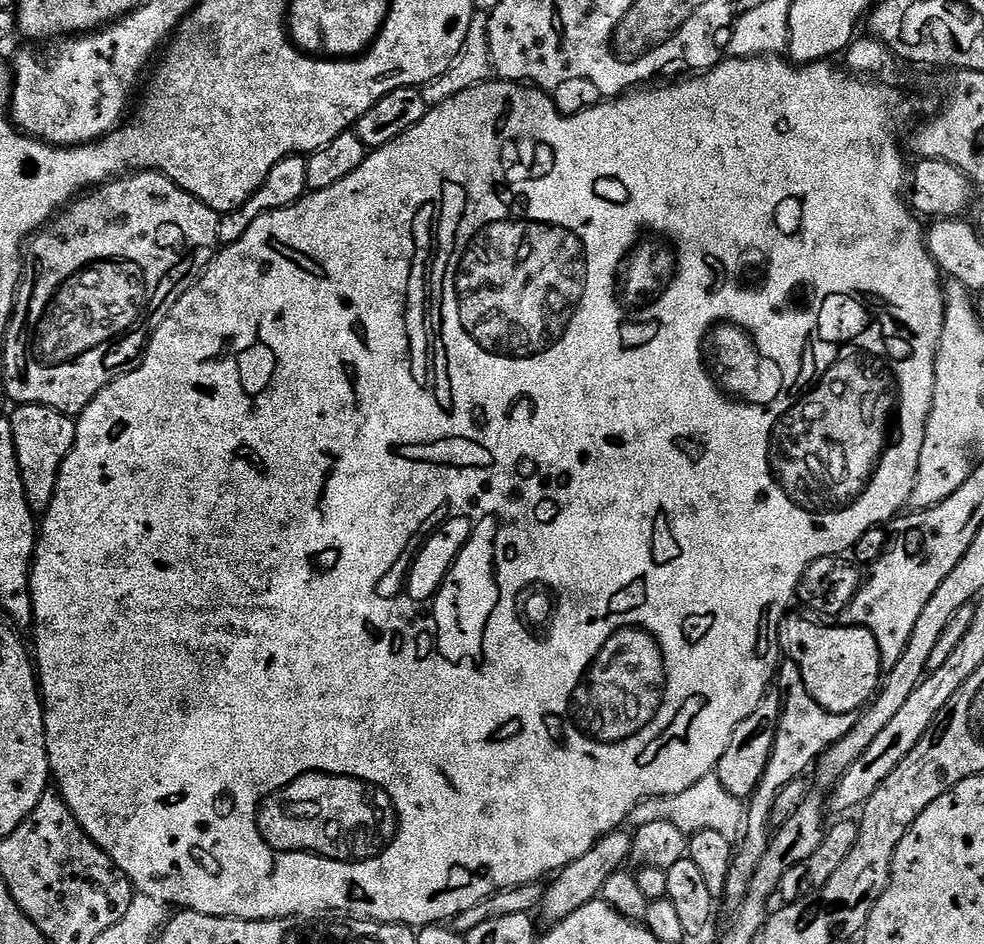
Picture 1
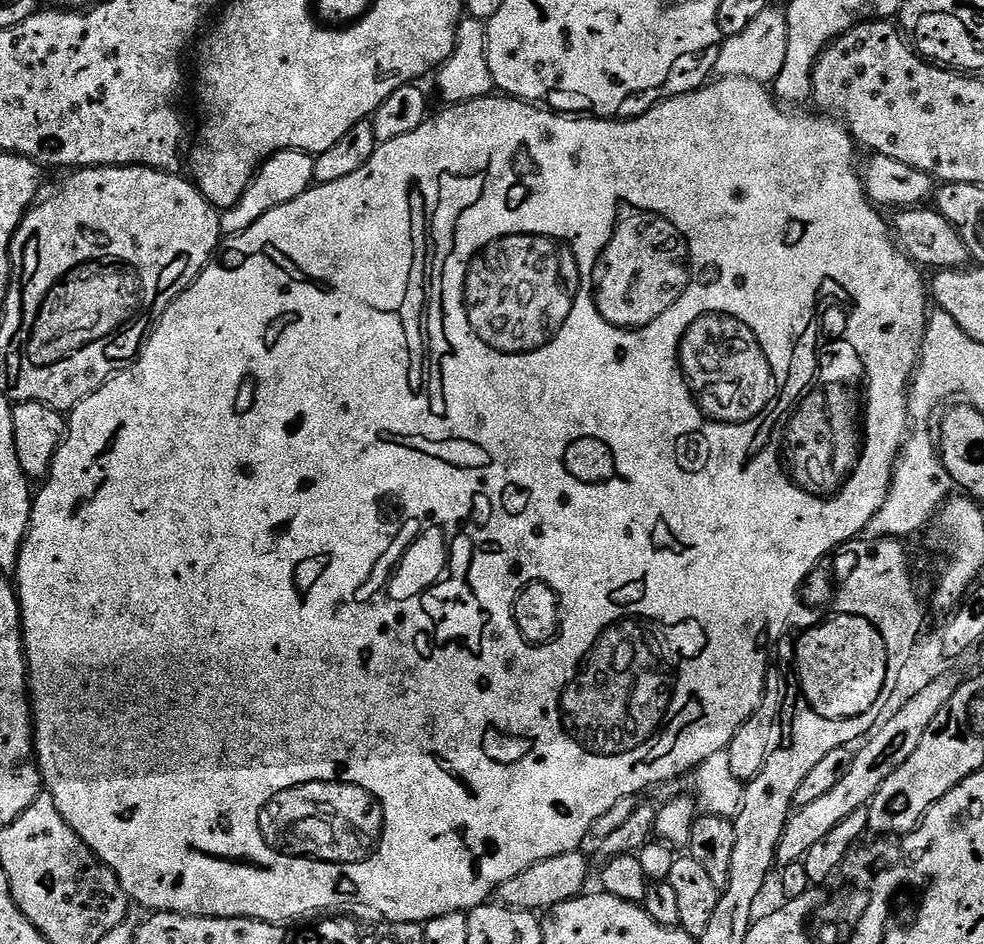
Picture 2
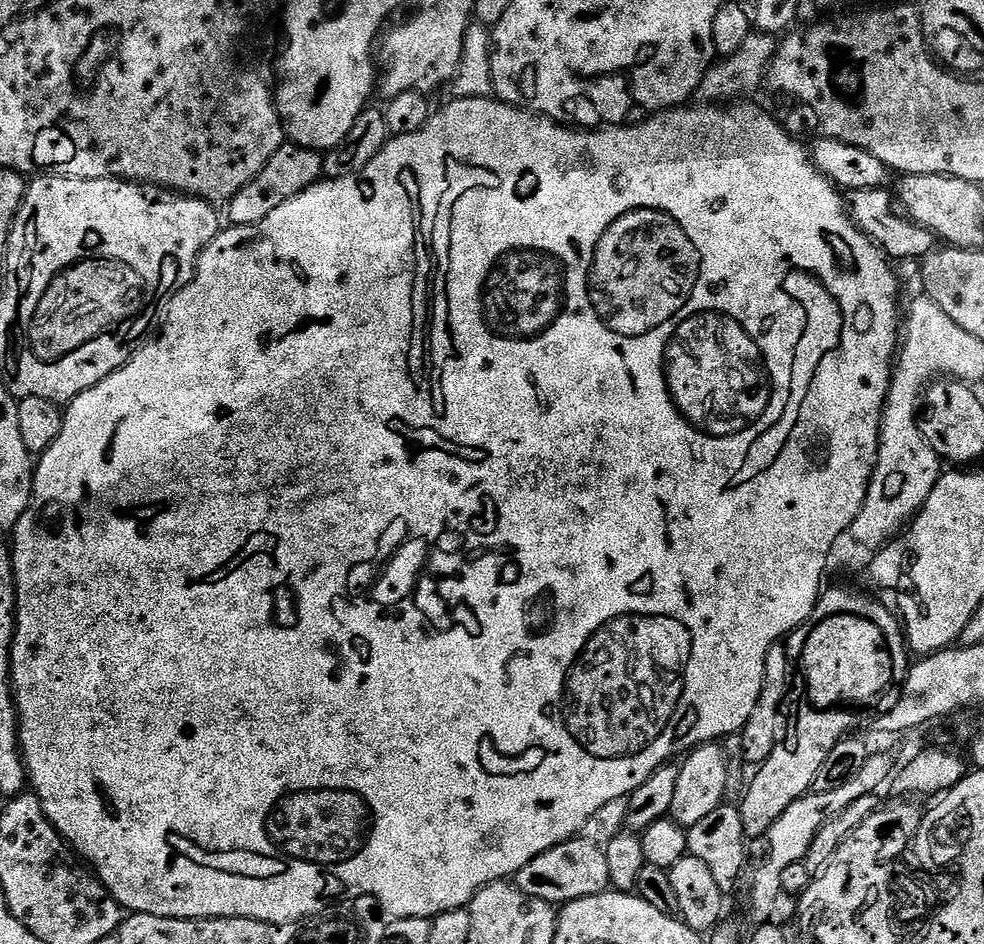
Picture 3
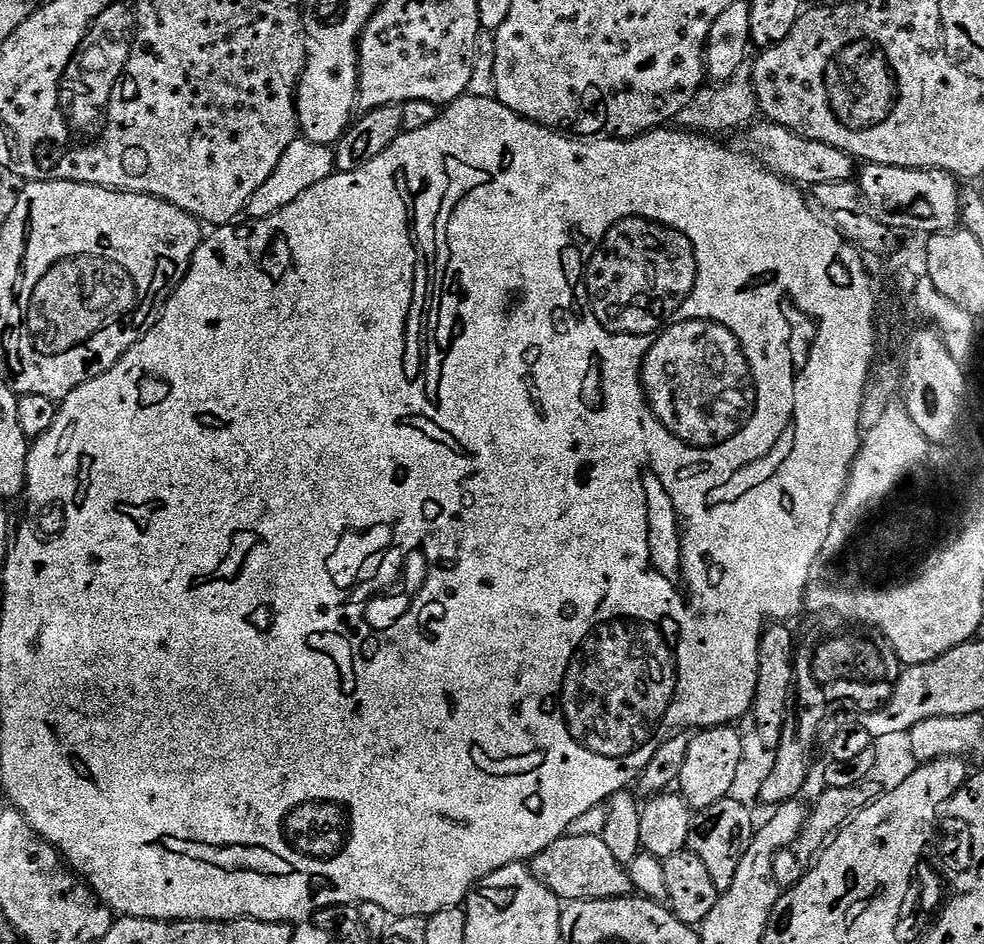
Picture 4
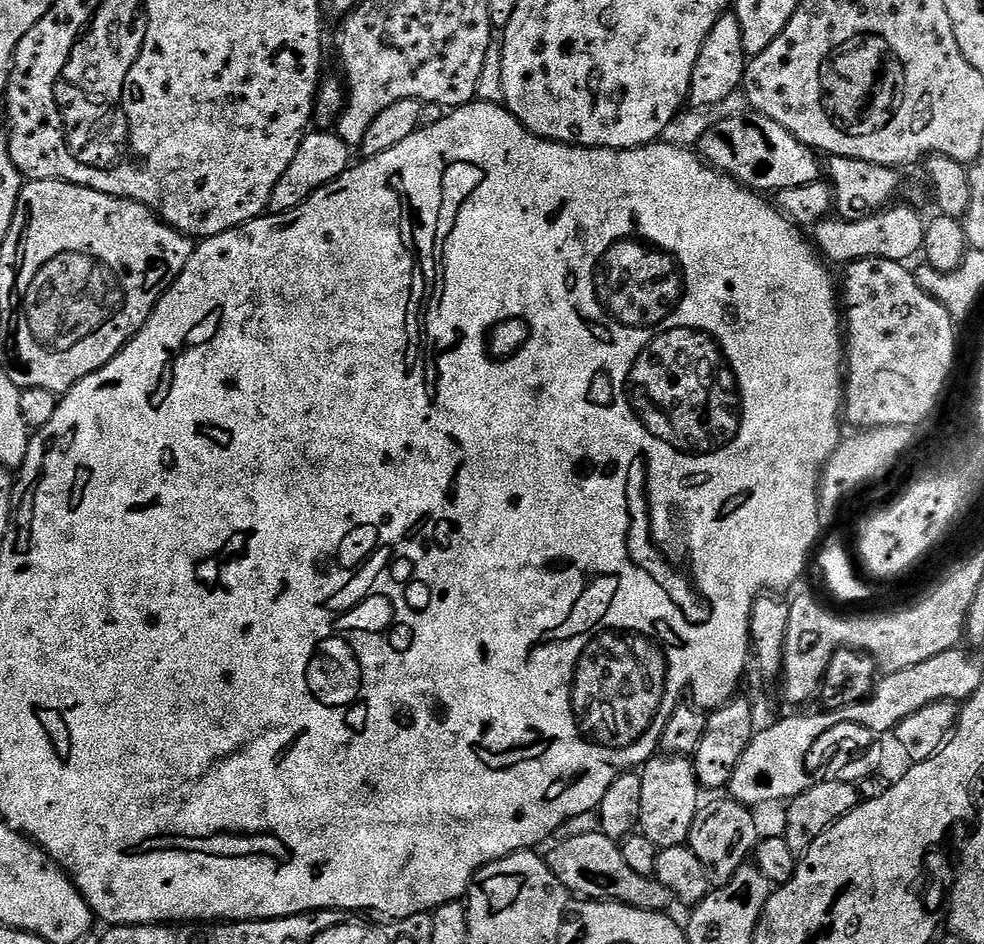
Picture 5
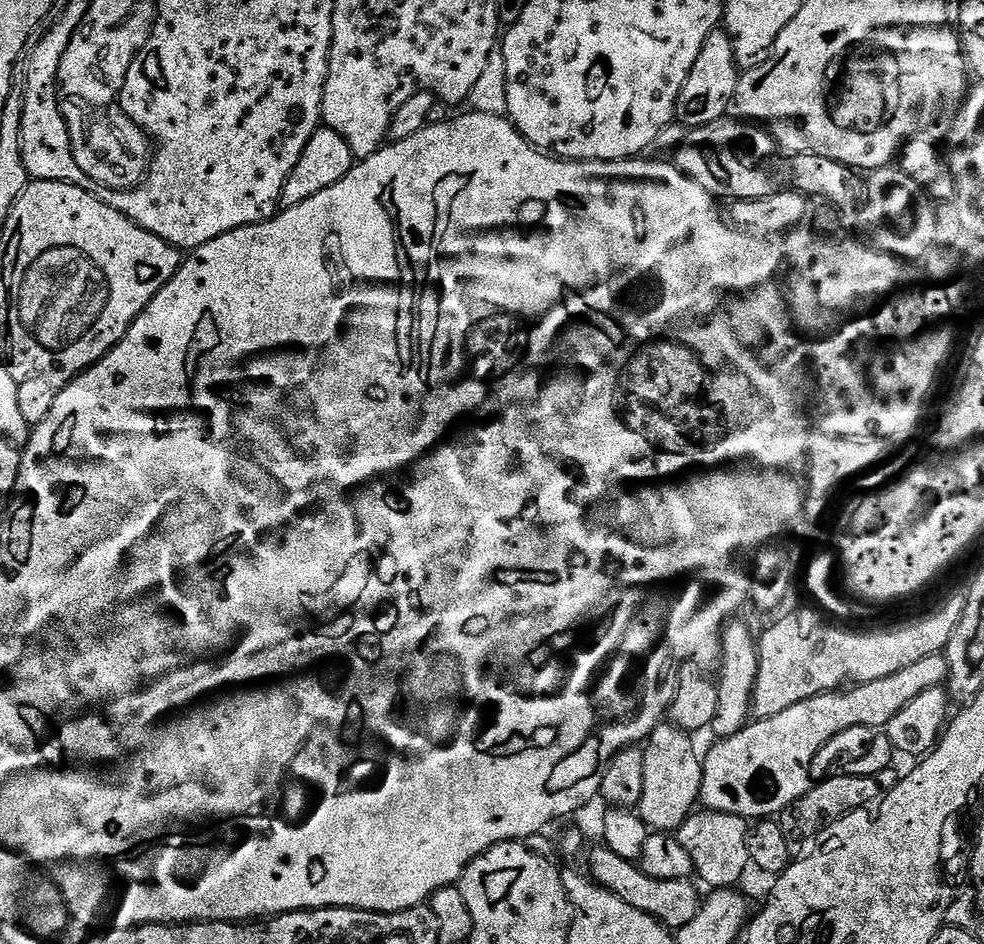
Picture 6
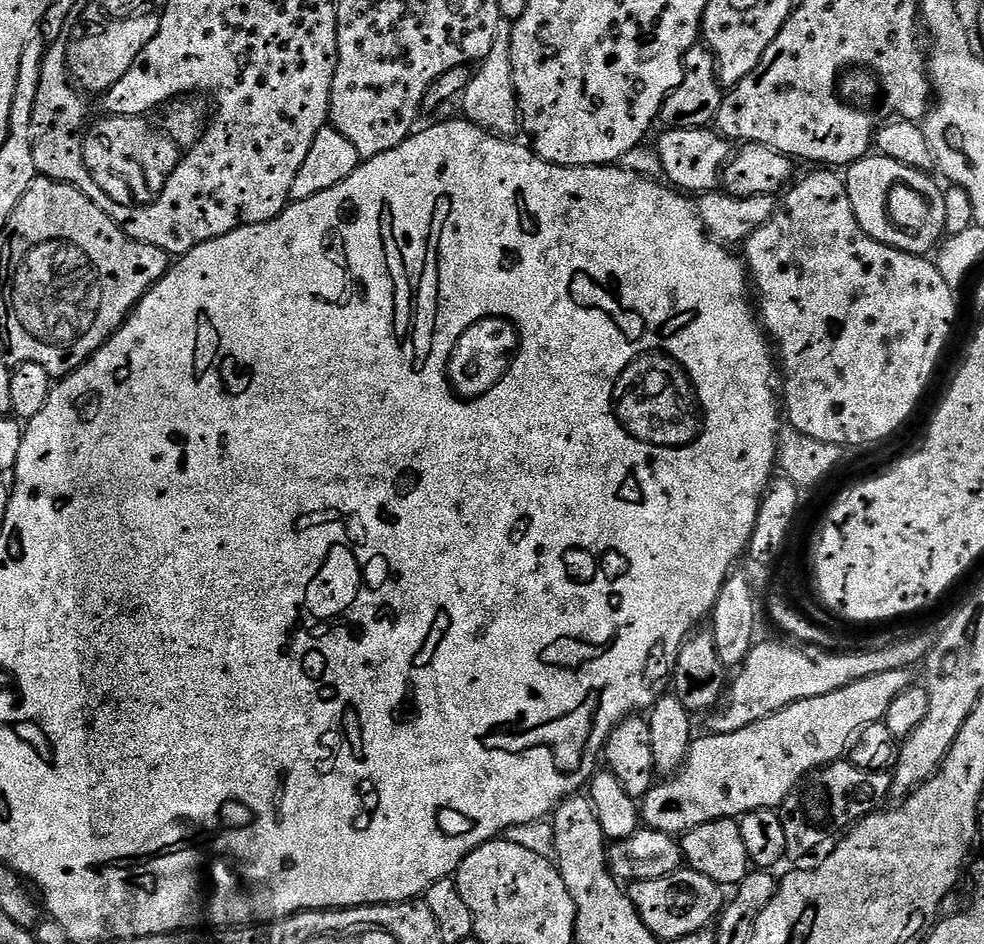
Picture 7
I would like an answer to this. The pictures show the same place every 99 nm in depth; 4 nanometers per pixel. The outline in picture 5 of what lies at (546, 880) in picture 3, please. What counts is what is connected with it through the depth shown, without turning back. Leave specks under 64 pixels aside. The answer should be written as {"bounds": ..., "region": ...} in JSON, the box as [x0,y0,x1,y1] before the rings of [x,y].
{"bounds":[546,831,674,912],"region":[[[596,831],[588,834],[581,834],[578,837],[570,838],[568,841],[557,843],[552,853],[547,853],[546,859],[554,878],[562,882],[562,886],[568,889],[569,893],[586,900],[610,900],[618,904],[625,904],[638,910],[647,912],[664,912],[668,903],[673,903],[674,897],[662,882],[658,882],[655,876],[643,876],[633,870],[622,858],[622,847],[617,841],[605,836],[603,832]]]}

